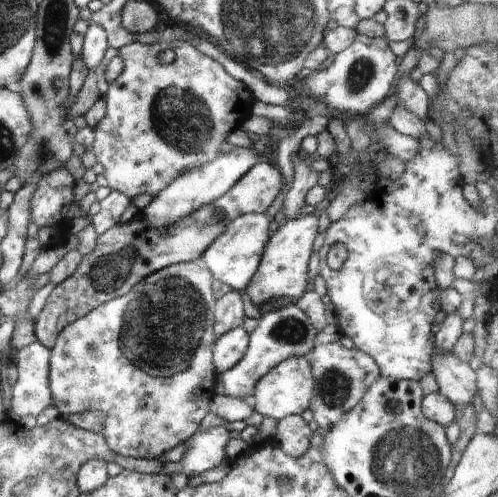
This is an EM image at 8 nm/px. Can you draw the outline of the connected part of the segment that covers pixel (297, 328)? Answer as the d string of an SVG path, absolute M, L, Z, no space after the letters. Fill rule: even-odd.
M289 304L287 307L272 310L263 315L259 319L258 328L249 336L246 352L240 362L230 370L220 374L225 395L243 401L249 407L255 403L254 389L256 383L282 361L292 357L308 357L317 335L313 322L297 305Z

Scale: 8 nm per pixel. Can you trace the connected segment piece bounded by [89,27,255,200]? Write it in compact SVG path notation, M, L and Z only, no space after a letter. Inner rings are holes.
M184 27L187 32L188 41L183 39L172 41L170 43L156 43L151 45L145 45L142 43L133 42L129 45L123 46L119 50L119 56L124 61L124 68L122 73L110 83L108 92L102 97L106 101L106 113L103 119L95 126L95 139L89 147L97 158L97 162L100 162L104 167L103 175L106 177L108 187L114 191L120 191L125 194L129 199L133 199L138 194L150 194L150 196L156 196L161 190L164 190L175 178L188 172L191 168L201 167L206 162L214 160L222 150L220 146L228 140L228 137L239 128L242 121L252 116L251 106L255 99L251 91L244 85L244 83L234 79L228 72L222 67L216 60L198 51L191 43L190 39L197 37L205 37L199 31ZM166 49L172 49L174 51L174 60L170 63L163 63L160 58L160 53Z

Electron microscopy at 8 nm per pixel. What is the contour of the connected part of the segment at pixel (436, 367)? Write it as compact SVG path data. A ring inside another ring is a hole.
M451 351L442 357L433 356L431 373L435 376L439 391L456 407L472 406L474 396L479 392L475 371L468 363L461 363Z

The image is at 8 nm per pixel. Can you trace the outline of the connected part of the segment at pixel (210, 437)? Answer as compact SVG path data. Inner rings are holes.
M222 425L200 428L188 440L190 447L180 461L184 474L192 477L197 474L206 476L206 470L220 465L226 458L225 448L233 435Z

